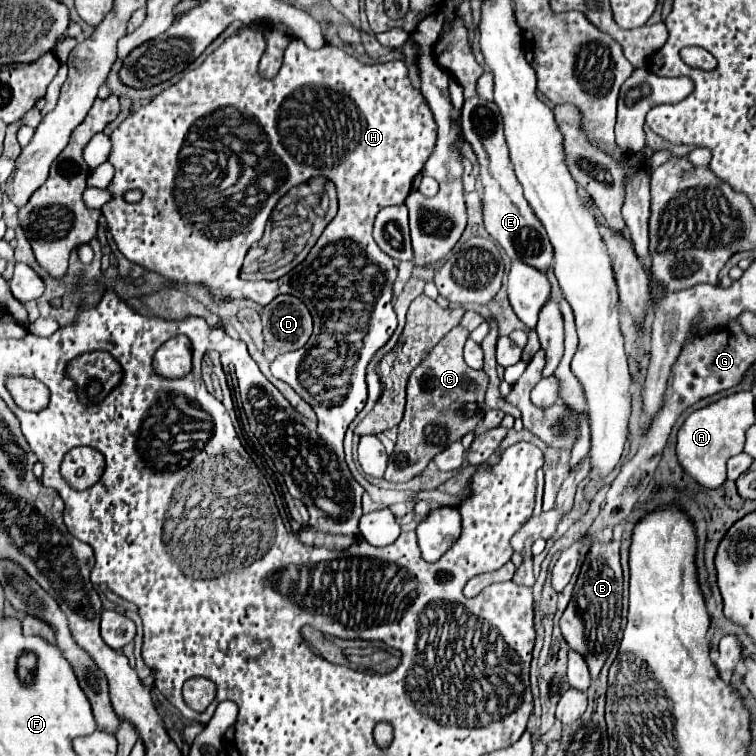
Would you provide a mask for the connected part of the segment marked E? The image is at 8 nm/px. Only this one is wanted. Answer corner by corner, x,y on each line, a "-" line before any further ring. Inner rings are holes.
481,97
465,99
461,109
461,125
463,125
463,137
473,145
473,151
479,161
479,181
483,183
485,229
513,261
529,263
531,267
545,273
553,261
553,247
549,245
545,227
541,225
541,221
537,221
537,215
525,201
523,189
513,173
497,105

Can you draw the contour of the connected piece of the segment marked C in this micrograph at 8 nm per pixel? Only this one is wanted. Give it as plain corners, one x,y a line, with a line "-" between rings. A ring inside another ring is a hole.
457,325
453,327
429,353
429,359
411,373
407,383
407,407
405,417
399,423
399,439
393,453
389,455
389,465
385,479
391,483
407,483
419,475
427,463
441,453
445,447
467,435
485,415
485,371
475,371
463,361
463,345
469,333

